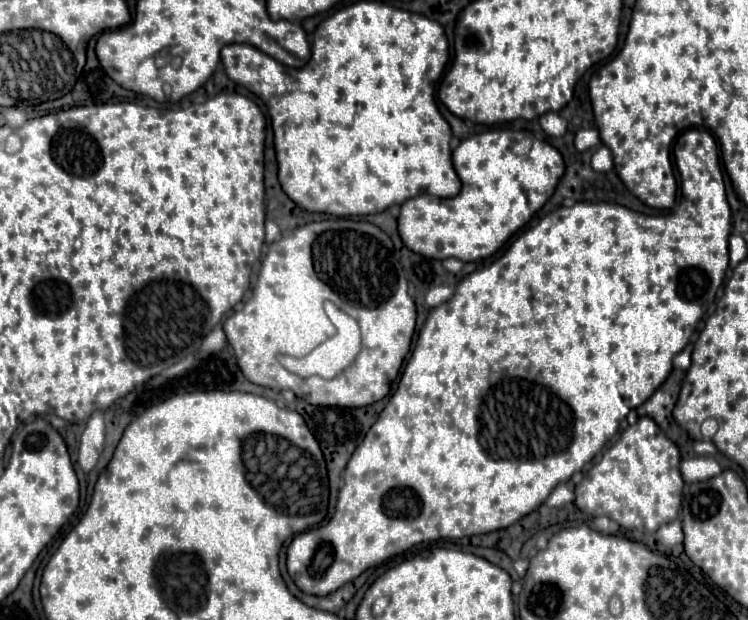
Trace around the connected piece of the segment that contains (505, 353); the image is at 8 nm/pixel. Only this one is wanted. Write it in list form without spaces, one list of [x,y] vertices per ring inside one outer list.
[[[690,128],[676,138],[672,152],[682,180],[682,200],[670,214],[646,216],[608,202],[578,202],[570,208],[558,208],[544,220],[540,220],[540,224],[536,224],[534,228],[524,230],[496,260],[500,264],[492,264],[486,270],[466,276],[458,284],[452,300],[440,304],[430,312],[424,328],[420,330],[416,348],[404,368],[398,390],[346,466],[344,488],[340,490],[332,520],[326,526],[298,534],[288,546],[288,574],[302,592],[328,596],[346,582],[358,578],[364,570],[378,566],[392,556],[404,554],[406,550],[422,542],[434,542],[438,538],[464,538],[508,528],[510,524],[536,510],[560,482],[568,482],[574,472],[580,472],[588,462],[592,462],[592,458],[618,432],[620,422],[628,416],[628,412],[644,404],[668,378],[674,356],[690,342],[690,336],[694,334],[708,306],[714,302],[716,292],[726,278],[728,236],[732,228],[732,214],[726,200],[719,147],[714,136],[703,128]]]

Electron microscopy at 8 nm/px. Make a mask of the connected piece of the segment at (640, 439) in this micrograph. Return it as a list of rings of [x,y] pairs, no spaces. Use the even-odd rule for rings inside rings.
[[[650,416],[638,418],[634,426],[628,426],[620,440],[602,456],[598,464],[584,476],[584,480],[576,486],[576,506],[592,516],[608,516],[618,522],[626,530],[648,530],[656,532],[662,524],[668,524],[680,516],[682,504],[682,488],[684,480],[680,474],[680,450],[678,446],[666,438],[666,434],[658,428],[658,424]]]

